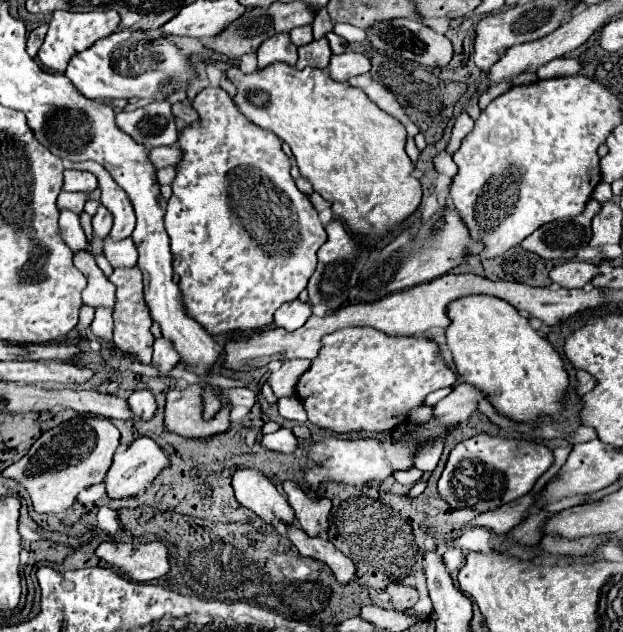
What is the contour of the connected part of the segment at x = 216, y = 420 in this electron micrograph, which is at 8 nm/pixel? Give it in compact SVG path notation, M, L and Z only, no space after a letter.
M194 384L184 390L170 390L166 394L166 430L186 438L210 438L226 432L230 426L230 406L226 404L210 420L202 416L204 386Z

